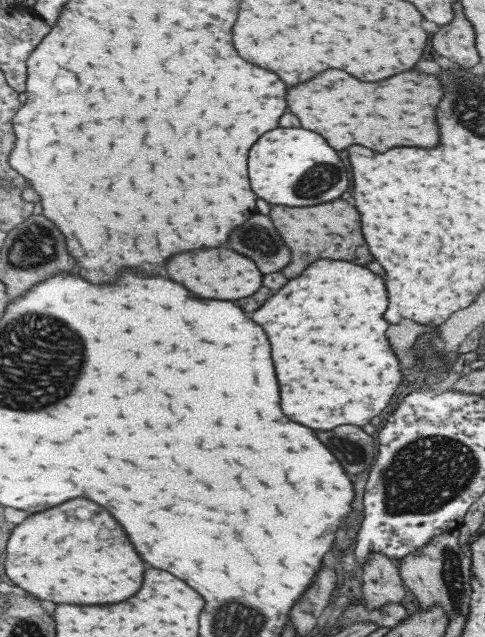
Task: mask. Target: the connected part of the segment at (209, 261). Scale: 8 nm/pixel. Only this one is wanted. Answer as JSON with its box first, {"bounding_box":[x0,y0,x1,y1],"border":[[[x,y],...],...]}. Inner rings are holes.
{"bounding_box":[166,247,264,301],"border":[[[228,247],[196,249],[196,251],[178,253],[178,257],[174,257],[174,261],[170,261],[170,265],[166,265],[166,269],[168,269],[170,279],[186,285],[196,295],[206,297],[206,299],[216,297],[216,299],[224,299],[224,301],[254,295],[262,287],[262,277],[264,277],[264,273],[256,267],[254,261],[250,261],[250,257],[244,257]]]}

